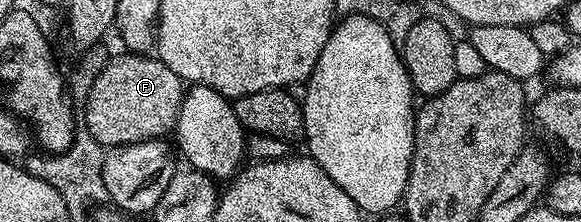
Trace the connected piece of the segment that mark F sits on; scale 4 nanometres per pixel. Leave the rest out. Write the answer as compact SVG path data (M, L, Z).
M130 51L122 55L124 57L112 56L97 79L93 79L89 95L81 105L81 121L87 124L85 132L104 147L166 138L174 130L181 111L185 92L183 78L169 71L158 56Z

